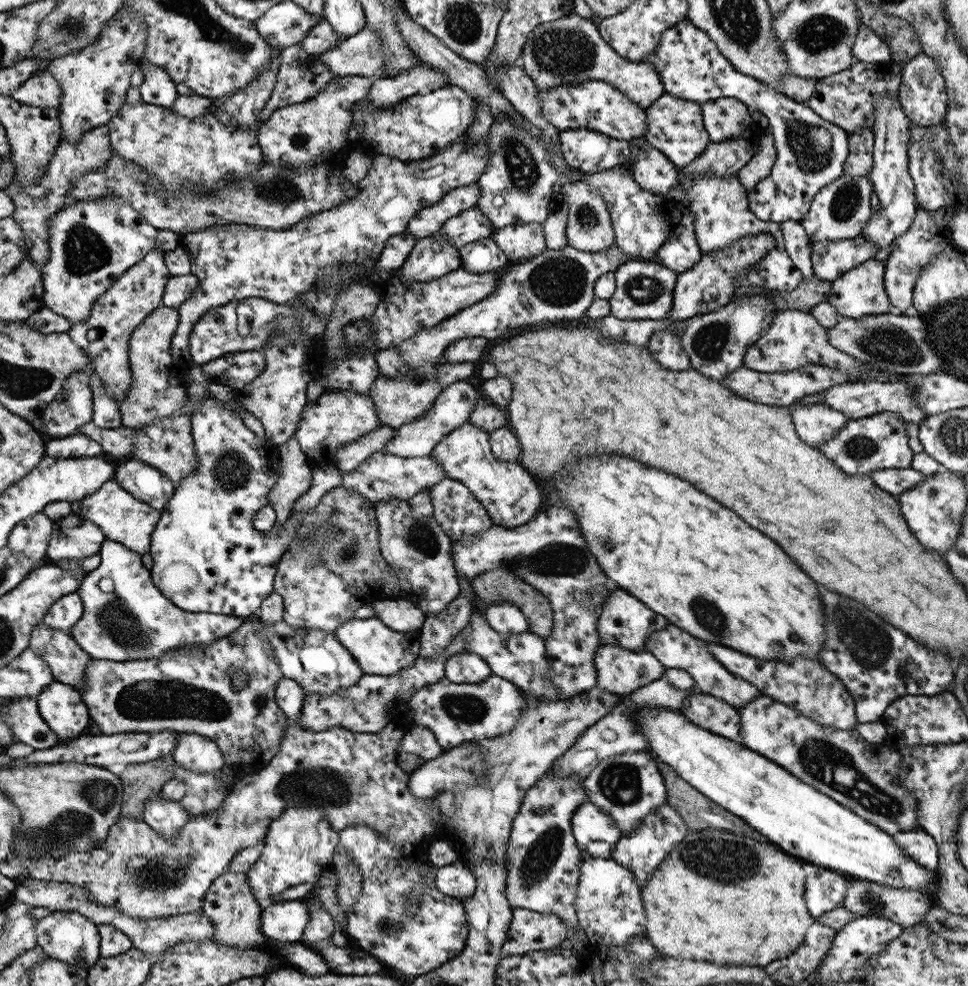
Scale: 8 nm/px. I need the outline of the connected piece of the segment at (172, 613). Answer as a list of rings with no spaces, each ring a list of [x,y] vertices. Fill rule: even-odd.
[[[106,539],[98,555],[101,563],[86,574],[78,590],[83,599],[83,618],[68,632],[91,658],[116,662],[156,659],[173,648],[212,644],[234,633],[245,621],[243,616],[217,615],[206,611],[195,613],[181,609],[154,583],[151,571],[142,565],[141,554],[115,540]],[[102,578],[112,580],[112,594],[98,587]]]

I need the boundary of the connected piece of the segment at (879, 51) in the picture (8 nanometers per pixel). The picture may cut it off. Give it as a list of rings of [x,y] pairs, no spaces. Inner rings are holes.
[[[860,24],[860,27],[858,27],[852,54],[857,61],[870,64],[888,63],[893,58],[893,52],[888,44],[864,24]]]

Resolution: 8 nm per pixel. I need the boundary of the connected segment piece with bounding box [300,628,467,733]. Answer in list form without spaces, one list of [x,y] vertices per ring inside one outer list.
[[[465,628],[453,636],[452,642],[437,657],[426,657],[418,655],[414,664],[400,669],[399,673],[390,676],[376,674],[363,675],[359,682],[347,688],[340,694],[322,696],[311,694],[304,699],[300,725],[309,731],[320,732],[330,728],[342,727],[358,733],[380,733],[389,723],[394,706],[400,701],[409,699],[409,696],[424,685],[435,683],[445,676],[445,662],[453,655],[467,650],[465,639]]]

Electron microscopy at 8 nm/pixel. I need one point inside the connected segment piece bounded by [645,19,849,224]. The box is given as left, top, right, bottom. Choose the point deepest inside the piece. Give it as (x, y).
(811, 152)

